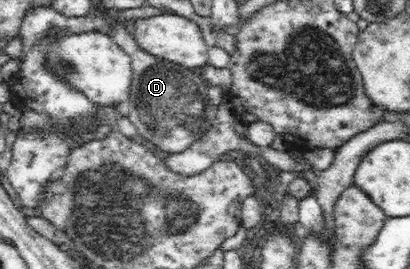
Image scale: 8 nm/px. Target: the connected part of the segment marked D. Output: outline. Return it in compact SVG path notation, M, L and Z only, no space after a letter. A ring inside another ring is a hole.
M123 25L113 27L110 30L110 37L129 54L132 60L133 76L127 117L134 125L137 136L147 138L147 141L155 141L155 145L163 146L163 150L167 150L167 154L181 153L204 137L214 125L218 107L209 103L207 97L209 84L201 77L201 69L187 68L144 52Z

